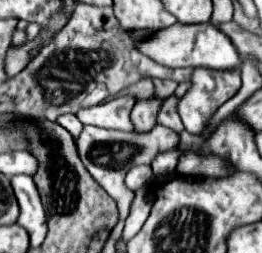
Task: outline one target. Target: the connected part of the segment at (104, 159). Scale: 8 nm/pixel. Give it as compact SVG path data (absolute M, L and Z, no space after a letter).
M160 124L154 126L154 130L150 130L146 134L84 126L82 134L76 140L76 146L78 146L78 156L80 156L82 164L86 166L86 170L116 200L120 220L126 220L126 216L130 212L130 206L134 202L134 196L128 196L128 188L124 184L124 176L126 176L128 168L138 166L138 164L152 164L158 154L168 152L168 150L176 150L178 142L180 142L178 132L174 132L166 126L160 126Z

